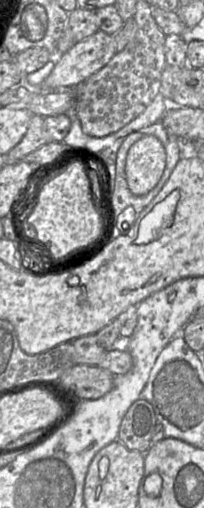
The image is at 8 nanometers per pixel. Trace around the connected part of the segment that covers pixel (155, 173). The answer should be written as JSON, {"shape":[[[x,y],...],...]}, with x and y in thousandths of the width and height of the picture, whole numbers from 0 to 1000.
{"shape":[[[706,266],[632,293],[613,350],[662,386],[725,382],[789,352],[814,329],[814,299],[794,280],[750,266]]]}

